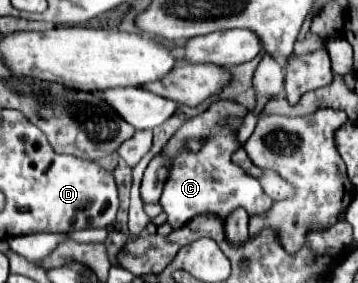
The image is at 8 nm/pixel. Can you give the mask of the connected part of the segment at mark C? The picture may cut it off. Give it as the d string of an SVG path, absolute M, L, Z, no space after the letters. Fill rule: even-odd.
M217 101L199 117L185 121L183 127L175 133L175 137L163 147L161 155L167 155L171 159L173 169L163 187L163 195L161 195L159 203L161 203L163 211L167 213L167 223L173 229L183 227L183 223L191 221L197 215L213 213L213 215L219 215L225 219L237 207L247 209L249 215L265 213L271 209L273 201L263 193L259 181L253 179L251 175L243 173L237 165L231 163L231 155L233 155L233 151L239 149L239 145L235 141L235 133L231 133L231 129L223 127L223 123L227 123L227 119L243 117L243 115L247 115L247 111L241 105L237 105L233 101ZM193 135L195 137L203 135L203 141L205 141L203 151L189 153L183 149L183 143L187 139L191 139Z

